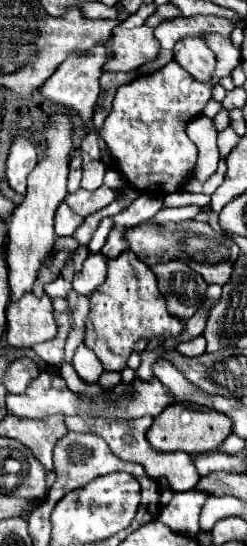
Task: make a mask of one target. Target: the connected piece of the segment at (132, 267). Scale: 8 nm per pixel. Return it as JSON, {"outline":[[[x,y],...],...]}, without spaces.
{"outline":[[[123,251],[119,257],[107,261],[107,279],[91,297],[91,313],[87,319],[87,333],[85,333],[85,345],[97,355],[105,371],[123,371],[139,339],[145,341],[151,341],[155,337],[171,339],[177,337],[181,331],[183,331],[183,323],[167,313],[165,297],[157,287],[157,279],[153,271],[145,263],[141,263],[133,251]]]}

